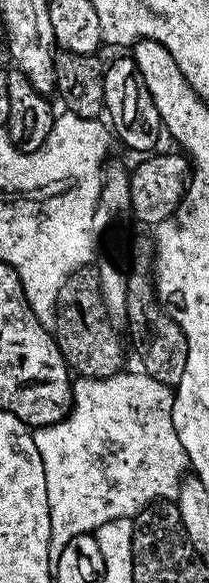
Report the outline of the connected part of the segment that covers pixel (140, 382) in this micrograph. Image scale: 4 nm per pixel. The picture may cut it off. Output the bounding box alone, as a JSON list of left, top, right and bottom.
[33,371,187,567]

